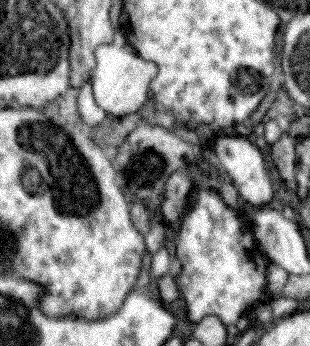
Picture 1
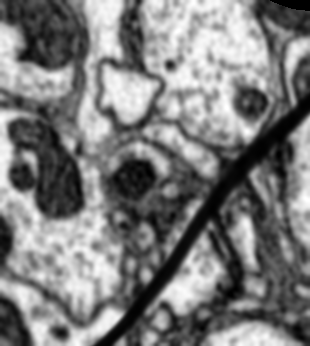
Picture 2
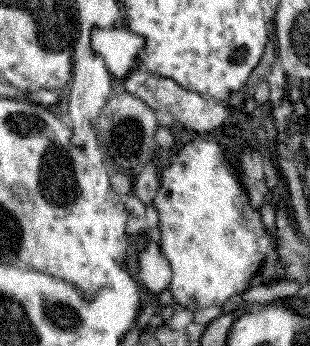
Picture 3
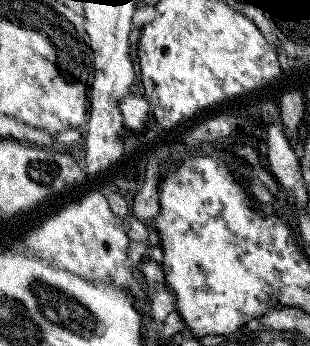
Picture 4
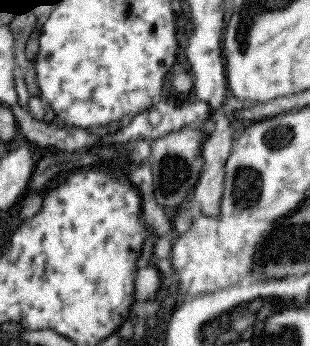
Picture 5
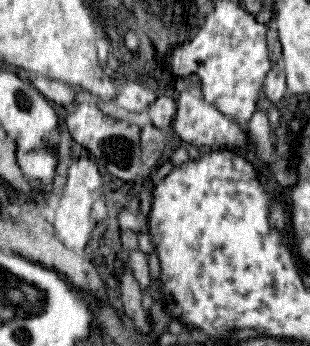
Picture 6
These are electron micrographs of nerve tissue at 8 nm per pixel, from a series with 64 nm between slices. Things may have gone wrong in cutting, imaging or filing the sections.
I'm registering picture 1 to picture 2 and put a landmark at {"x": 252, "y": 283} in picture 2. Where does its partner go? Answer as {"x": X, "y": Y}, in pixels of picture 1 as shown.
{"x": 294, "y": 286}

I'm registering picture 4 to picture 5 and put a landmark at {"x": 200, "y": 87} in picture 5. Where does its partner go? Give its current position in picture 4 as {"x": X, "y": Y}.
{"x": 115, "y": 112}

